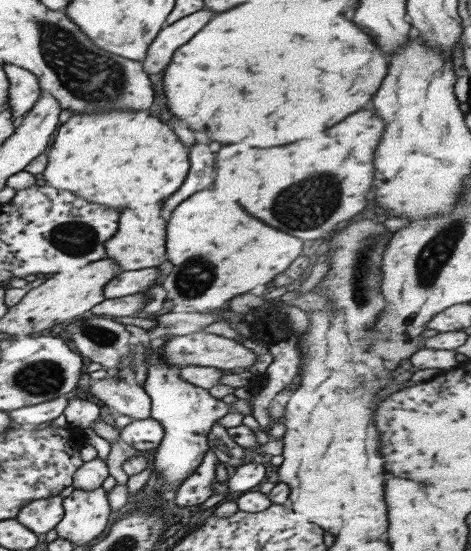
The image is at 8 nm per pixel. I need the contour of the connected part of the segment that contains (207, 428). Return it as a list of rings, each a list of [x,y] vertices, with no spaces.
[[[158,337],[150,341],[152,354],[148,359],[148,378],[143,387],[151,398],[151,417],[161,422],[165,430],[164,438],[151,456],[154,460],[154,471],[158,472],[158,476],[166,477],[166,482],[160,486],[158,494],[163,496],[162,500],[169,501],[183,480],[186,480],[202,462],[205,452],[209,449],[207,439],[214,423],[232,411],[238,411],[245,416],[253,412],[253,407],[251,399],[247,401],[238,398],[234,402],[224,402],[212,397],[206,389],[184,382],[180,378],[181,368],[167,365],[159,355],[167,340],[169,337]]]

